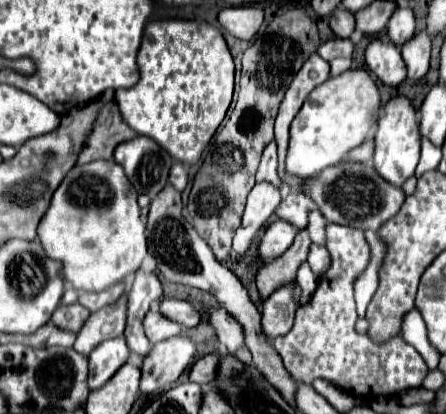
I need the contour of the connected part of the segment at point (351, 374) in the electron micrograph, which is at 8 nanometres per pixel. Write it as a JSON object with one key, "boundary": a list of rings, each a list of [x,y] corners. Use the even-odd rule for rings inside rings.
{"boundary":[[[326,224],[326,250],[330,252],[332,264],[320,276],[312,300],[296,310],[292,330],[272,342],[284,360],[284,368],[298,382],[312,384],[314,378],[322,378],[360,398],[392,396],[406,388],[420,388],[428,368],[410,344],[406,344],[400,336],[386,344],[376,344],[366,338],[366,334],[358,334],[354,330],[358,320],[354,280],[366,268],[370,256],[364,232],[340,224]]]}

